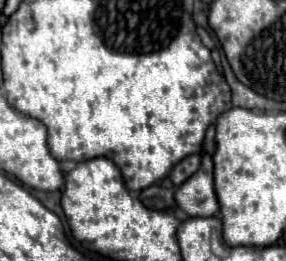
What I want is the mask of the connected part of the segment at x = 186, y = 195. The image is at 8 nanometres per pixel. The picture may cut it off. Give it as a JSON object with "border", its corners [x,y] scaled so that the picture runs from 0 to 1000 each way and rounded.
{"border":[[[703,590],[703,644],[619,720],[612,774],[661,828],[752,828],[766,812],[745,728],[738,590]]]}

